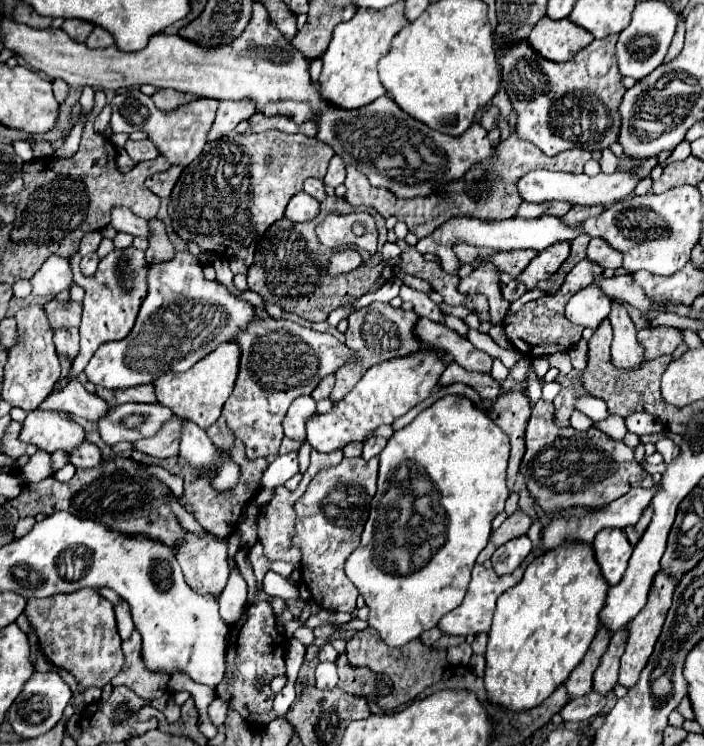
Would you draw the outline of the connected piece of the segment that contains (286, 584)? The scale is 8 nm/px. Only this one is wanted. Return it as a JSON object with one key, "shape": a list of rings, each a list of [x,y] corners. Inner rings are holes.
{"shape":[[[266,571],[264,575],[264,591],[272,597],[282,597],[282,599],[290,599],[290,597],[298,597],[298,589],[282,575],[274,573],[274,571]]]}

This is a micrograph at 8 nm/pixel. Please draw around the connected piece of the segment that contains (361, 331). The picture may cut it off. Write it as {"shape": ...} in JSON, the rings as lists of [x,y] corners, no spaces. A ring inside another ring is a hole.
{"shape":[[[370,303],[368,307],[352,313],[348,317],[348,323],[350,327],[346,331],[346,345],[358,359],[336,371],[336,385],[330,393],[332,401],[340,401],[344,395],[348,395],[350,389],[354,389],[354,385],[362,379],[366,369],[370,369],[374,363],[380,363],[398,355],[410,355],[418,349],[426,349],[424,345],[418,343],[418,339],[414,339],[414,333],[412,333],[416,323],[414,311],[394,309],[390,303]]]}

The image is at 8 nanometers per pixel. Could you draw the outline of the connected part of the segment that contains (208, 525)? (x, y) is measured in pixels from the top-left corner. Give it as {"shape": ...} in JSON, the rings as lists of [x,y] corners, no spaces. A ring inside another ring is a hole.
{"shape":[[[176,457],[176,459],[162,459],[160,465],[164,469],[168,469],[170,473],[178,473],[182,475],[184,479],[184,495],[182,495],[182,501],[192,505],[192,515],[194,519],[210,533],[218,535],[218,537],[230,537],[234,531],[236,531],[236,525],[238,525],[238,519],[242,515],[242,507],[258,493],[258,487],[260,487],[260,477],[262,477],[262,471],[268,467],[268,461],[266,459],[246,459],[246,483],[240,483],[234,491],[226,491],[226,493],[216,493],[208,479],[204,475],[198,475],[196,471],[192,471],[188,467],[188,463],[182,459],[182,457]]]}

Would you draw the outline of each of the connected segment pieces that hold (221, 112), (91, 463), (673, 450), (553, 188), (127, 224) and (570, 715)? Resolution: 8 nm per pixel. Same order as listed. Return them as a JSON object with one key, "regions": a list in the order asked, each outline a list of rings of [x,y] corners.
{"regions":[[[[220,101],[216,121],[208,133],[208,141],[216,141],[220,137],[226,137],[230,131],[234,131],[234,127],[242,119],[248,119],[252,115],[254,115],[254,103],[250,103],[250,101],[242,101],[242,103]]],[[[82,443],[82,447],[78,447],[78,451],[70,453],[70,461],[76,467],[100,467],[102,465],[102,453],[94,443]]],[[[662,439],[656,443],[656,451],[664,457],[664,463],[672,463],[678,455],[680,455],[680,449],[672,443],[672,439]]],[[[538,169],[538,171],[530,171],[526,173],[518,183],[516,189],[522,197],[522,201],[528,203],[544,203],[544,201],[568,201],[568,203],[580,203],[580,205],[610,205],[620,201],[622,197],[628,197],[636,183],[640,179],[624,173],[624,171],[616,171],[612,175],[606,173],[598,173],[594,177],[588,177],[584,173],[576,175],[576,173],[554,173],[554,171],[546,171],[546,169]]],[[[116,207],[112,211],[112,223],[110,223],[116,231],[124,231],[124,233],[130,233],[130,235],[142,235],[146,237],[148,235],[148,221],[136,217],[130,209],[126,207]]],[[[590,691],[588,695],[568,701],[560,709],[560,715],[564,721],[590,721],[594,715],[604,711],[604,705],[606,705],[606,697],[598,695],[596,691]]]]}

